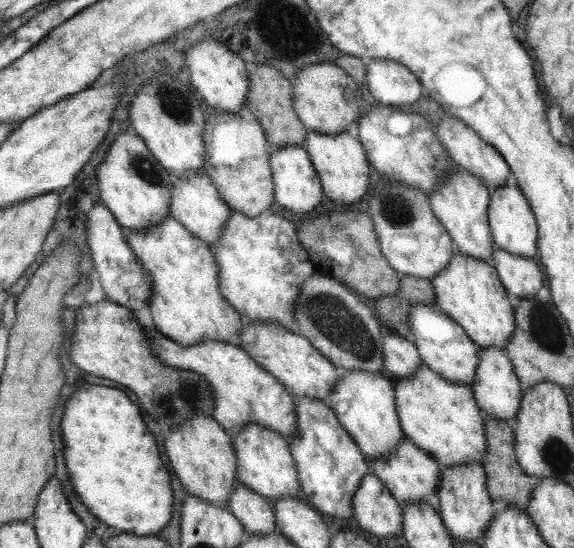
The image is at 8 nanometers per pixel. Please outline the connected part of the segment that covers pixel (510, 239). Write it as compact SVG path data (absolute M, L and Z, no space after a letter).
M503 185L490 189L489 197L487 217L495 248L530 260L536 253L536 223L521 189L517 185Z

